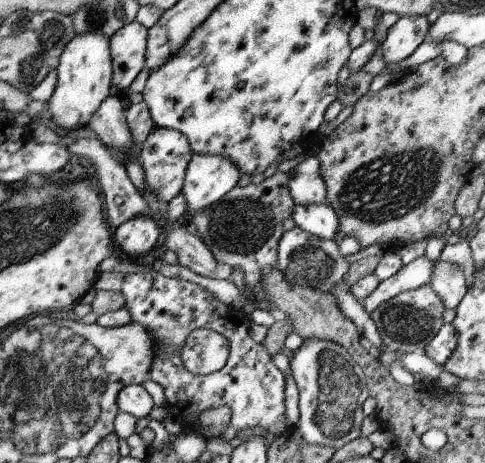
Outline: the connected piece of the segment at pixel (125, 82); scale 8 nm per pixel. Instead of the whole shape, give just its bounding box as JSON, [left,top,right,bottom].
[109,20,147,91]

